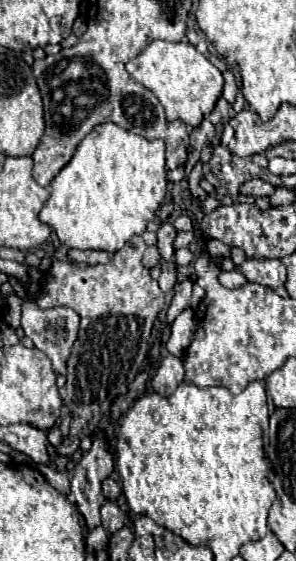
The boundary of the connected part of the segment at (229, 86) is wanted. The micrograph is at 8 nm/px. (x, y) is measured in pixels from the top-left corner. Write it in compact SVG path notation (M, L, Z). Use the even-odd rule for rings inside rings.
M224 71L222 75L224 75L224 93L222 95L224 95L224 99L228 103L234 103L234 97L236 97L236 91L238 91L236 81L234 81L234 75L230 71Z

